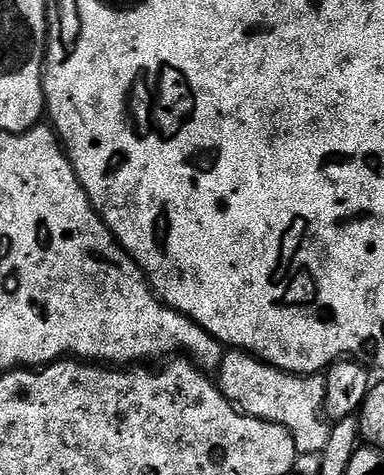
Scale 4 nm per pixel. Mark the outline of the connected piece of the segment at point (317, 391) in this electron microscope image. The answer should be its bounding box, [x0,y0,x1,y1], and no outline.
[215,350,331,457]

